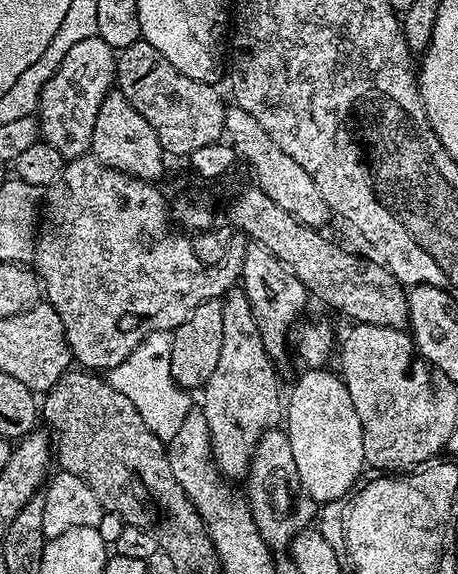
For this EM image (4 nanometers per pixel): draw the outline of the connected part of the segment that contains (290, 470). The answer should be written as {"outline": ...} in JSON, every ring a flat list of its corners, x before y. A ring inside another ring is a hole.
{"outline":[[276,430,265,431,252,450,252,461,248,463,246,477,246,499,257,530,273,553,280,554,287,553,292,547,292,539,317,519,318,504,305,491,297,490,301,487,300,478,287,431,272,431],[292,488,295,488,296,492]]}

